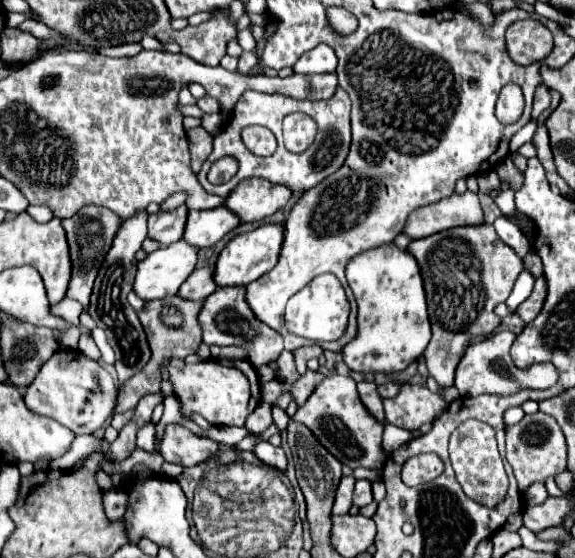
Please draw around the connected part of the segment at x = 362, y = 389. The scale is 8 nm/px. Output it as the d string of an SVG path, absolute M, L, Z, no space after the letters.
M359 382L357 384L361 402L367 406L367 410L381 422L383 420L383 400L377 392L377 384L375 382Z

